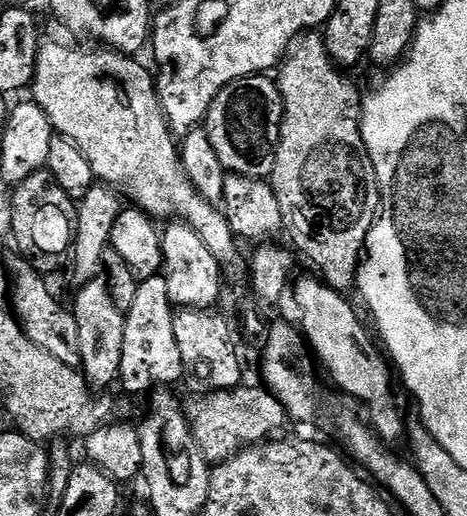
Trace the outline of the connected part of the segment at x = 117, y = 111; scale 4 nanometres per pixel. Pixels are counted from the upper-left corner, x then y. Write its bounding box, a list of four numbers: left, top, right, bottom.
[33,42,239,268]

